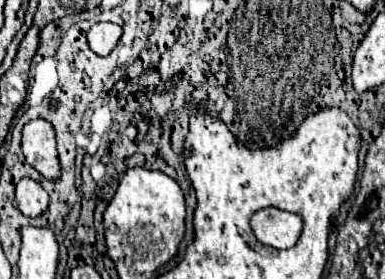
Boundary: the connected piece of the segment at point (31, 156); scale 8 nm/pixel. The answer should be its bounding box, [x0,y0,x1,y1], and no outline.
[21,120,59,180]

